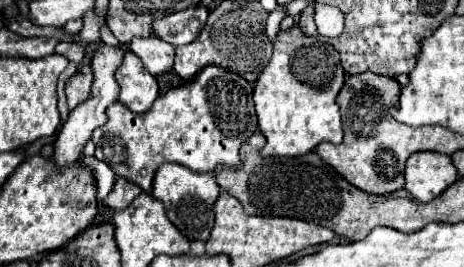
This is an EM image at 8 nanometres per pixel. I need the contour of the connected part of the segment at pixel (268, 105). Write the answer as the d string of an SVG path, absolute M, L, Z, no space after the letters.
M299 26L279 30L273 42L273 56L253 88L259 130L267 138L261 156L293 158L315 150L321 142L341 144L341 114L335 98L343 82L345 72L339 62L339 52L331 44L307 36Z

